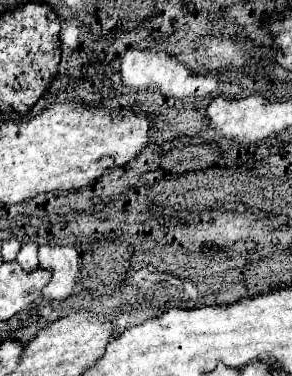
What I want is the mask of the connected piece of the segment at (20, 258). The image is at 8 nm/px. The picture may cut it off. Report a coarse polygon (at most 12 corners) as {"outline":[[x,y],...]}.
{"outline":[[27,242],[17,254],[17,262],[23,270],[35,270],[37,244]]}

